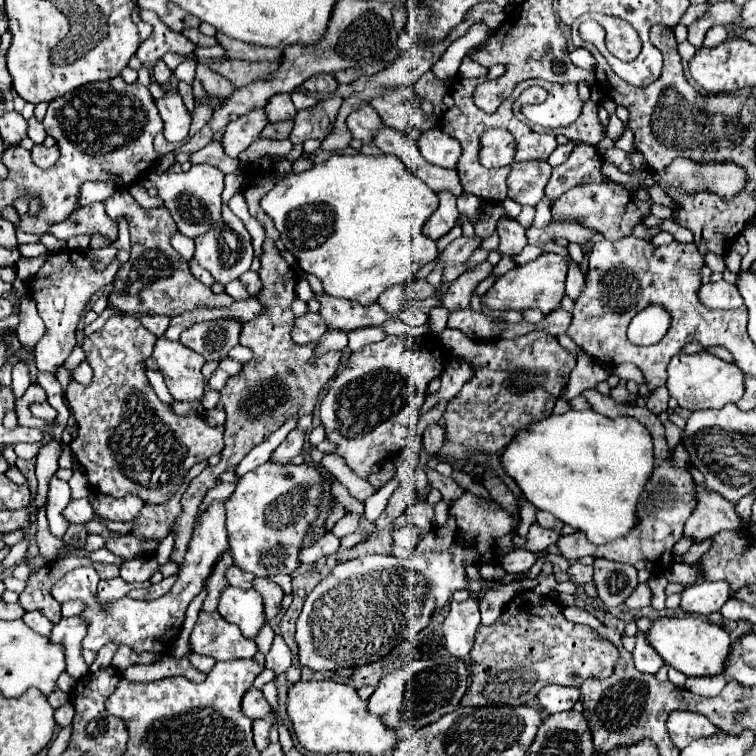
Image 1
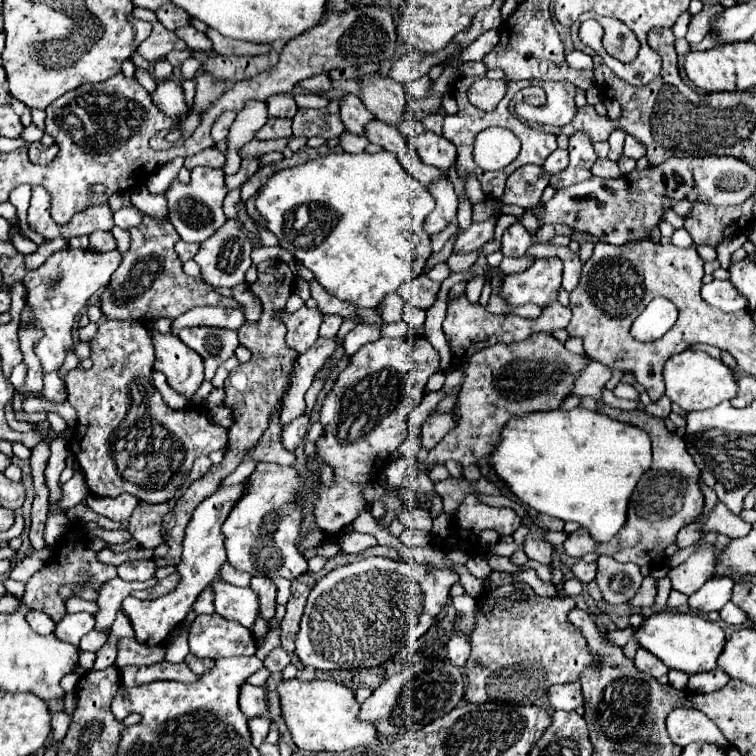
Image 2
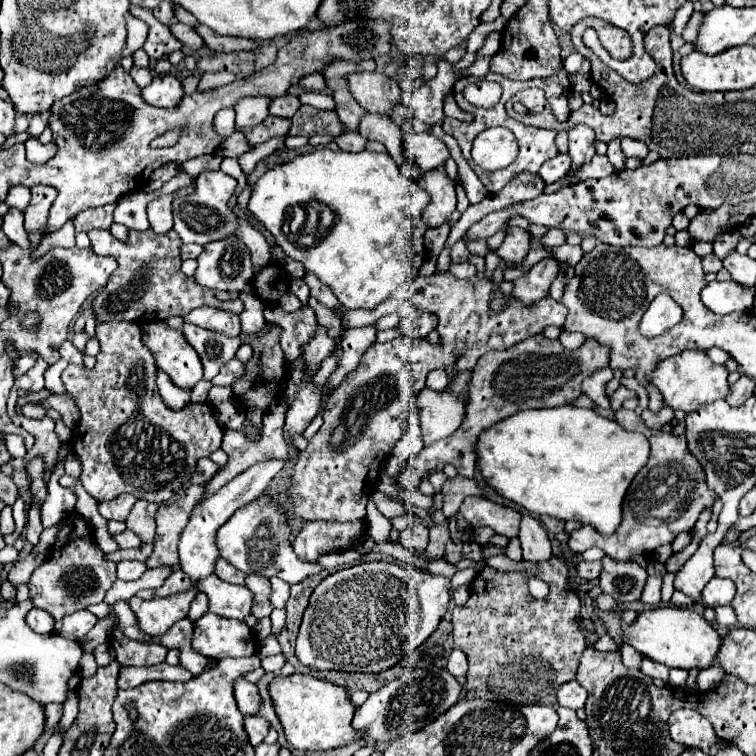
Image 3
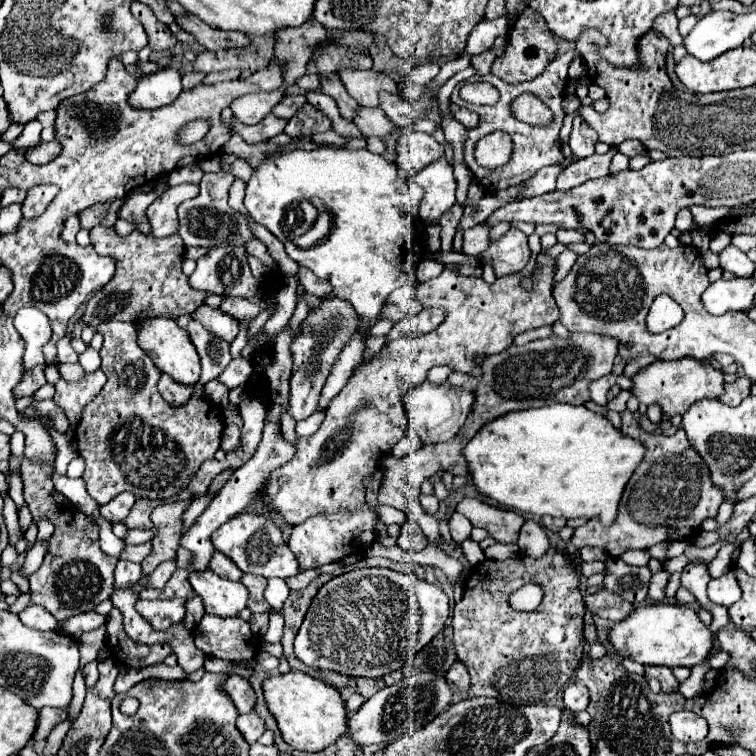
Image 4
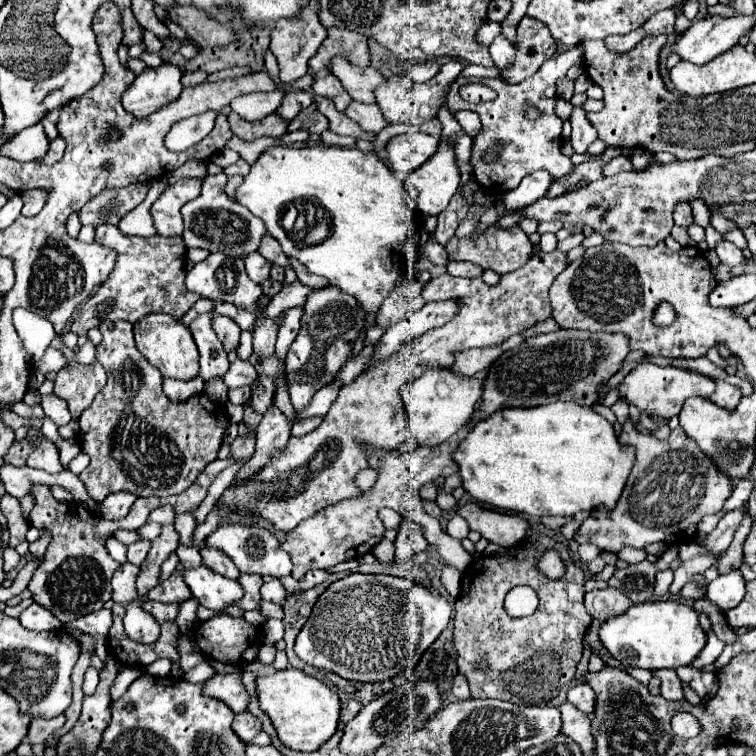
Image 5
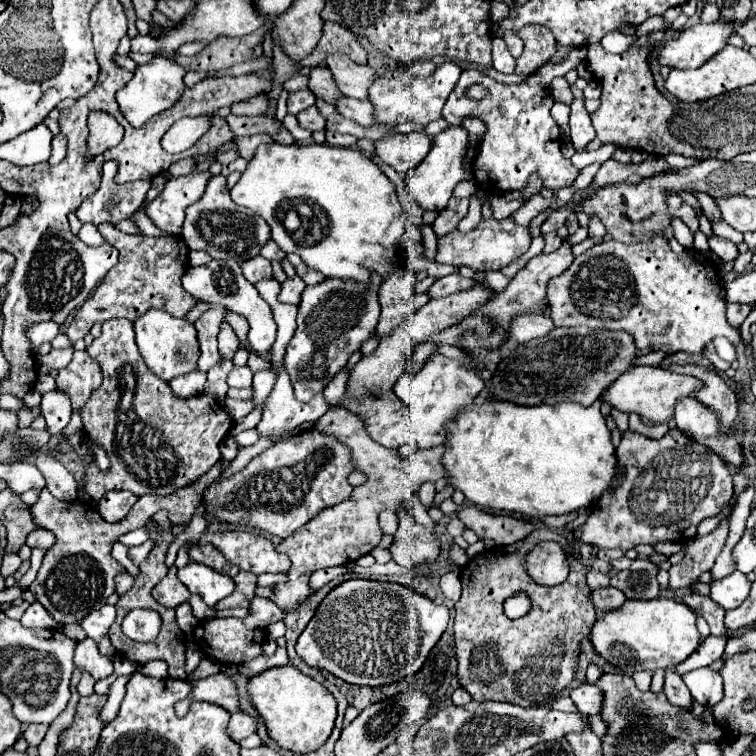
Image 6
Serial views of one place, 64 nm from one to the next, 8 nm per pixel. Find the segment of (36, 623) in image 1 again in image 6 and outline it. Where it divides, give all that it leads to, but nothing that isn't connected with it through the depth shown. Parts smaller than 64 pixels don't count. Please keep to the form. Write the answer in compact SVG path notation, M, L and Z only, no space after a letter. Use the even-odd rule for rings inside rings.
M34 602L34 604L28 606L28 610L24 612L24 616L22 616L20 622L24 626L28 626L28 628L58 628L56 620L38 602Z

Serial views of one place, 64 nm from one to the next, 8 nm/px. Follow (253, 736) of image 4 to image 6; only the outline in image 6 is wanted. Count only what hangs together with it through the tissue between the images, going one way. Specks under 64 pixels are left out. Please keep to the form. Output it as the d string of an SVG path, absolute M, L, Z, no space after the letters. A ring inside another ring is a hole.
M234 712L230 722L228 722L228 728L226 728L228 736L232 740L242 740L246 736L250 736L252 732L256 732L256 720L244 712Z

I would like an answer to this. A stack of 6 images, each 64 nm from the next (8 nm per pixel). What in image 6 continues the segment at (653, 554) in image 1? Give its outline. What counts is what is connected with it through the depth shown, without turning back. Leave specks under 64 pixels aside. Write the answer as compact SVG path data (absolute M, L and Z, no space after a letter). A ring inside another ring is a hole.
M678 428L668 430L660 440L626 430L622 434L622 442L616 450L616 456L622 480L612 484L612 492L604 492L604 496L592 508L584 526L576 530L578 540L594 544L598 548L618 548L626 552L636 544L656 544L660 540L688 542L690 538L696 536L698 524L704 518L716 516L734 494L732 474L728 472L724 460L720 460L716 452L708 452L708 448L684 436Z

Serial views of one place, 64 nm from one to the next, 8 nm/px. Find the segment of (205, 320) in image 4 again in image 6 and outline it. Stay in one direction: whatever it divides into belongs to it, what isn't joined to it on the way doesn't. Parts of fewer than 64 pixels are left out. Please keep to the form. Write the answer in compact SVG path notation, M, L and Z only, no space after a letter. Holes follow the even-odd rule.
M222 324L222 330L218 334L218 350L222 360L232 360L234 354L238 352L238 338L230 324Z

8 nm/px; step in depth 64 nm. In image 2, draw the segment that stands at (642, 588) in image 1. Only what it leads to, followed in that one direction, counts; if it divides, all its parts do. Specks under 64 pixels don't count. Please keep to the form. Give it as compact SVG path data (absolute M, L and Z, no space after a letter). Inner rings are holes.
M644 578L642 586L640 586L640 592L636 594L636 598L632 598L632 606L636 608L650 608L656 600L656 580L654 578Z

